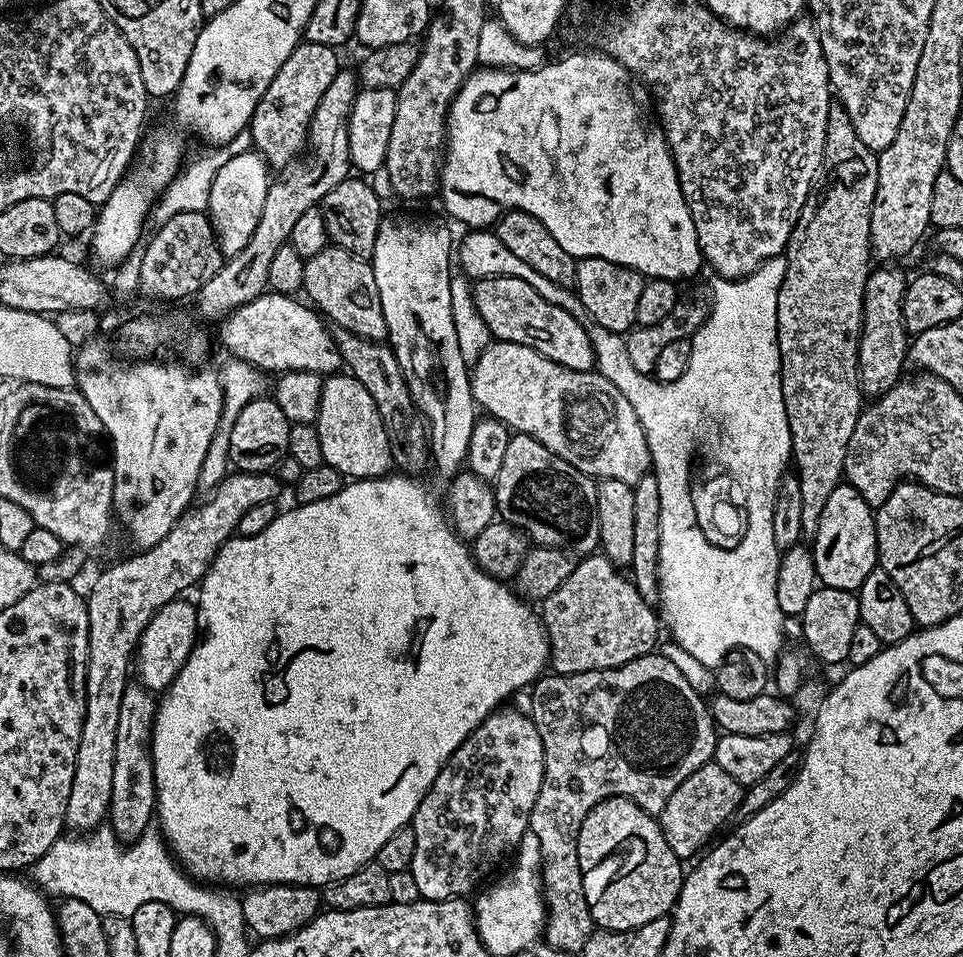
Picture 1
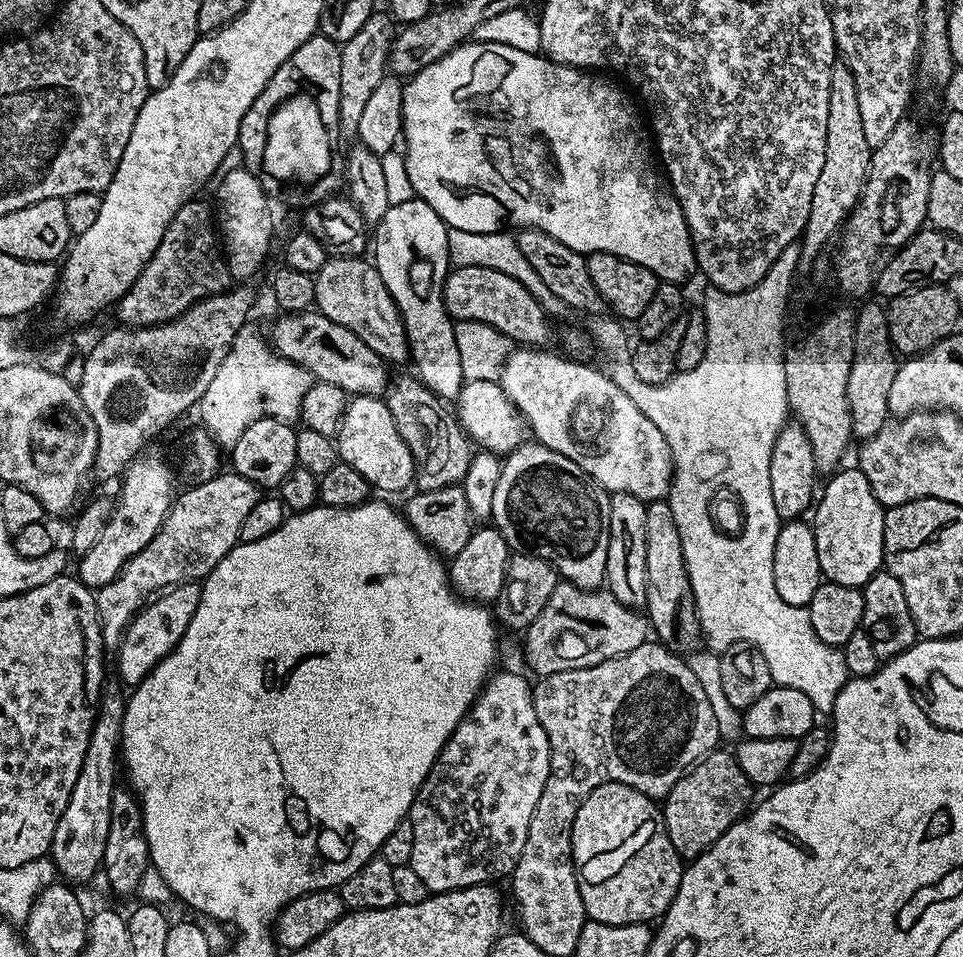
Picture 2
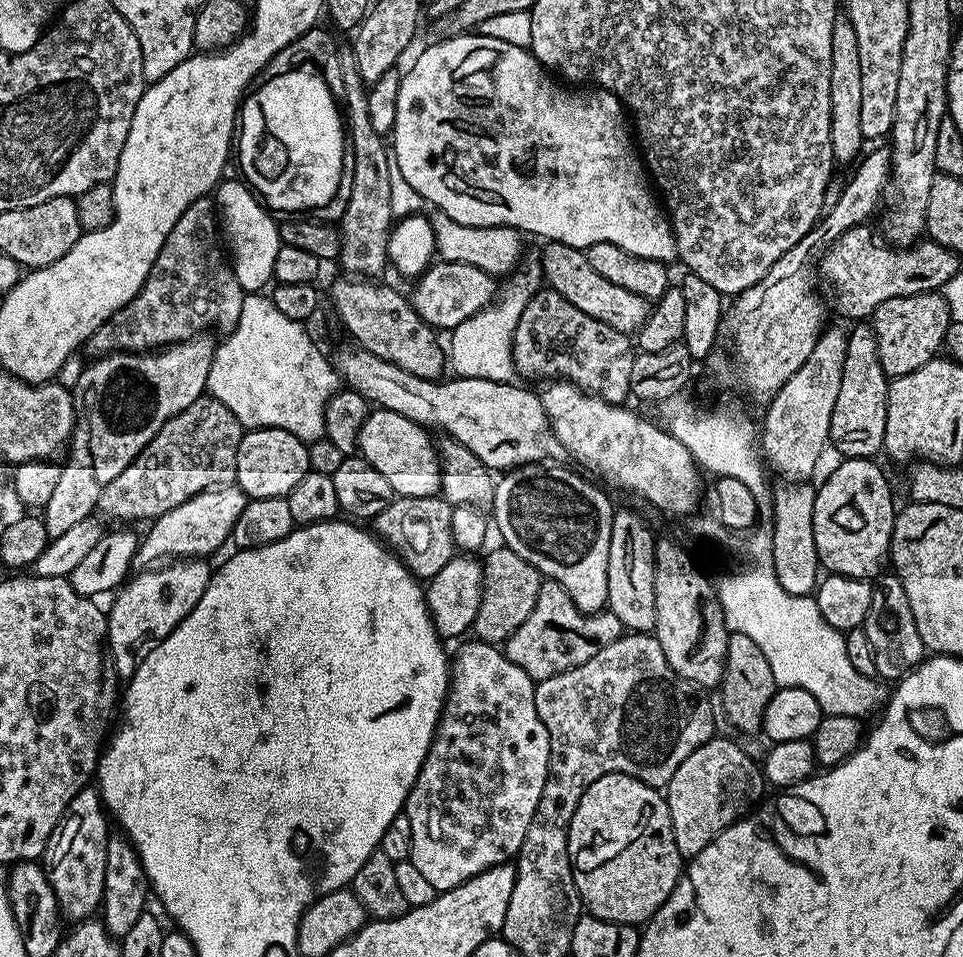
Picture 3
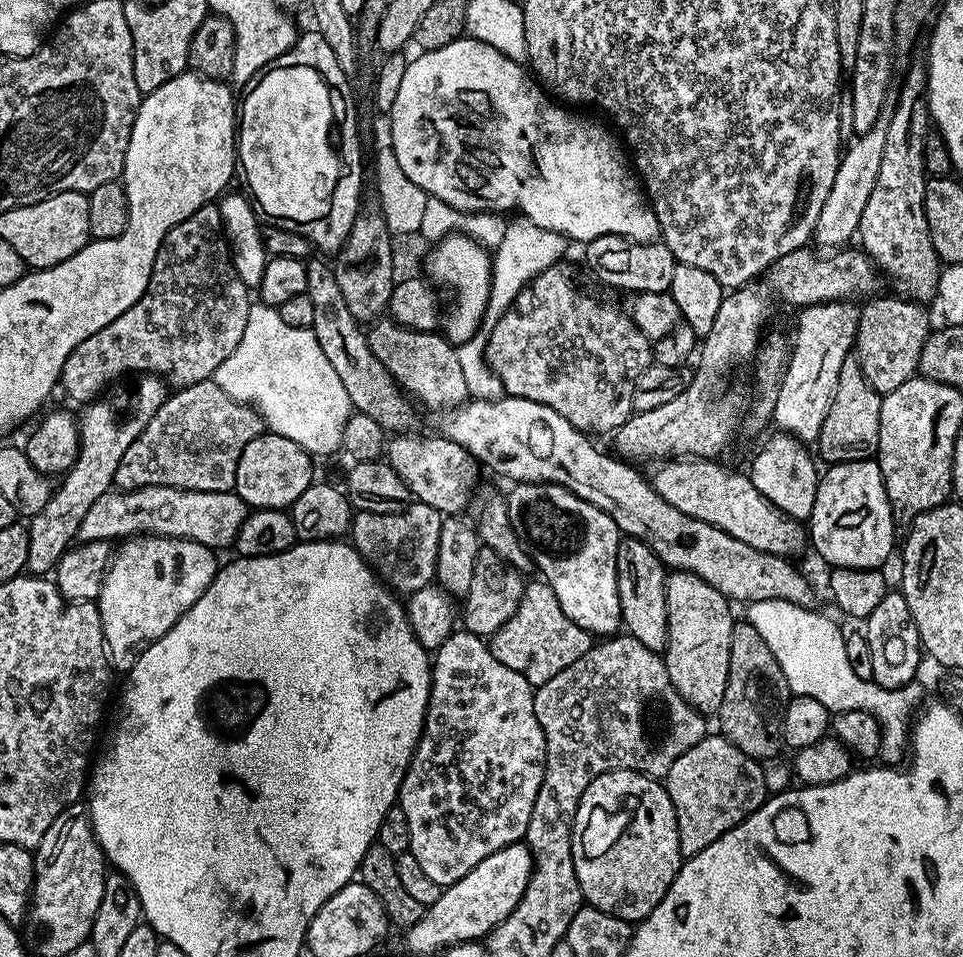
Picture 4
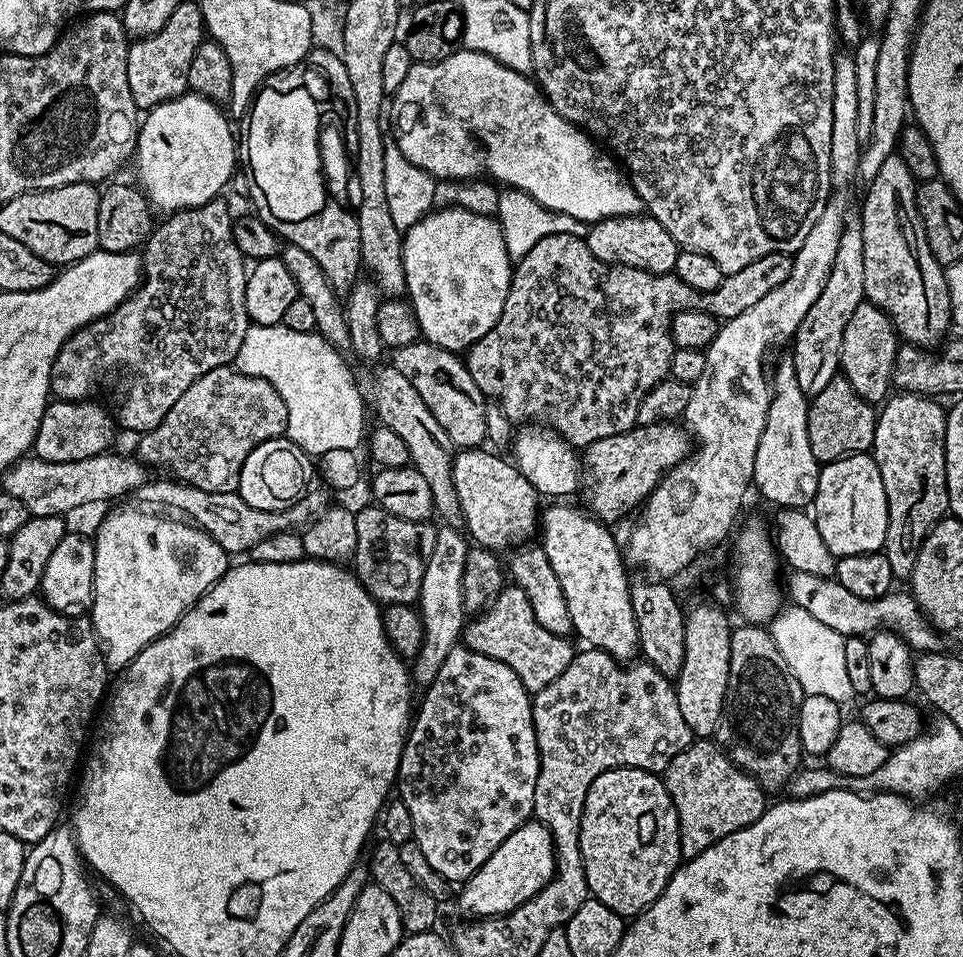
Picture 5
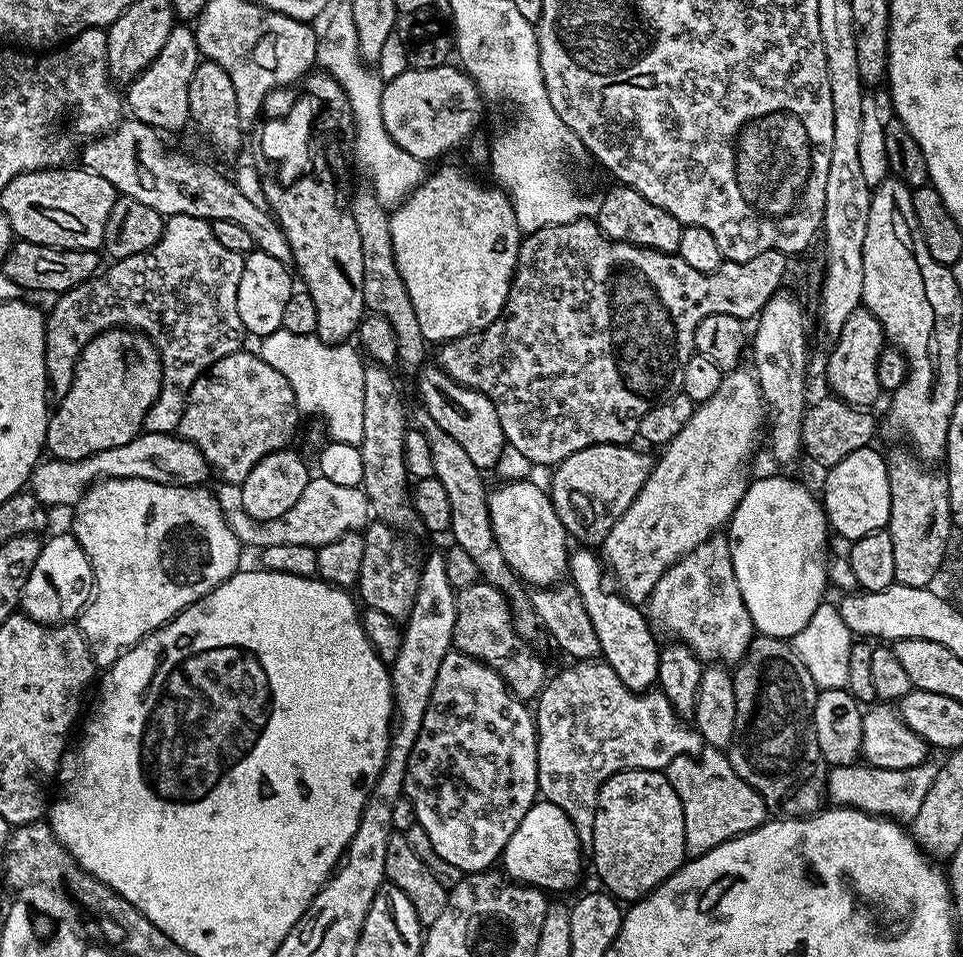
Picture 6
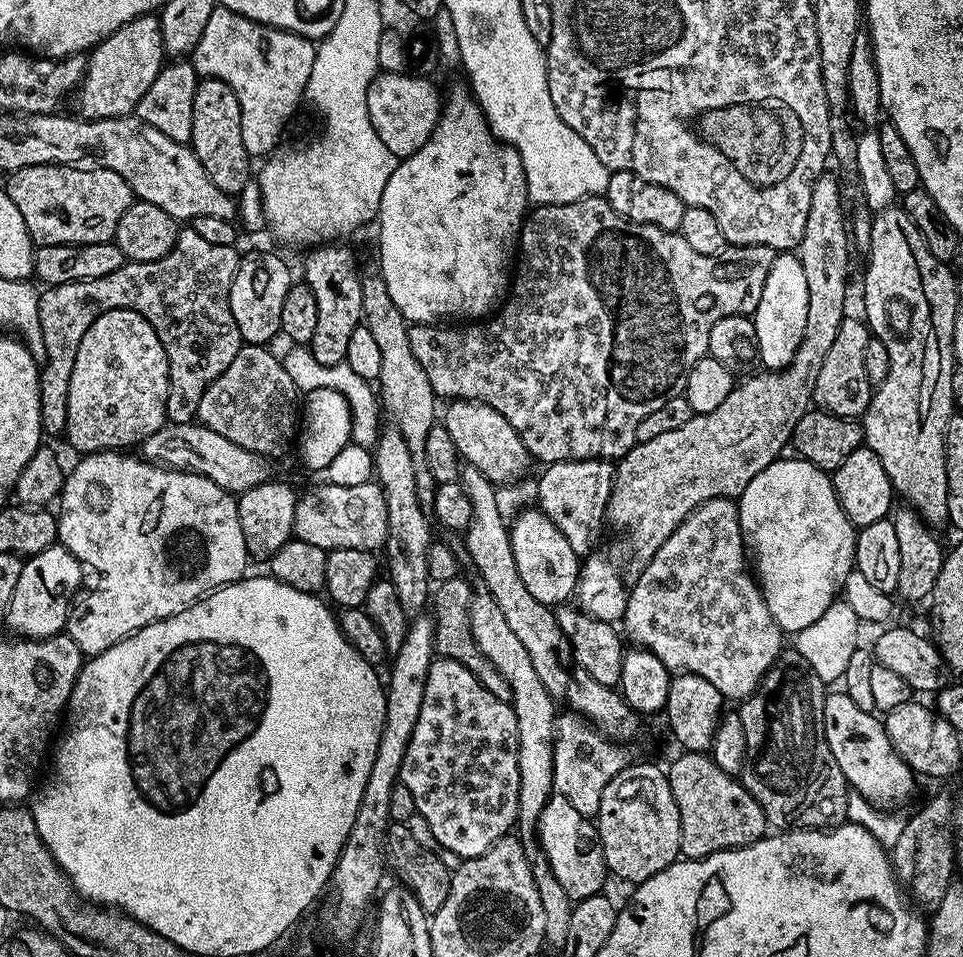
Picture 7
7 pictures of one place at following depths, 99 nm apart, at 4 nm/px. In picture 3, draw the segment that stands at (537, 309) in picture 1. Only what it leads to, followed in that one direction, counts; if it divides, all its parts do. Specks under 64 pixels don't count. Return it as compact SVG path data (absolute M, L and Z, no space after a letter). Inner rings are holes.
M449 260L429 264L423 276L413 284L416 285L413 286L412 292L410 291L412 309L418 314L418 318L426 321L429 328L433 330L441 330L440 328L451 330L458 327L462 322L466 322L466 318L470 318L488 307L498 292L497 281L490 274L486 274L486 270L478 270L478 266L466 266L466 262L451 264Z

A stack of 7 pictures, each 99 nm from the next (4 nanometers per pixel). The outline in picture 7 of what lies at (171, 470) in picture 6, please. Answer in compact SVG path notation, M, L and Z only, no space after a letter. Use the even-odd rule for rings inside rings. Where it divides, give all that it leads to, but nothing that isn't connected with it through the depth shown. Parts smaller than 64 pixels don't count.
M193 422L191 424L165 423L150 438L146 438L142 445L143 459L152 464L159 464L166 468L176 468L179 472L193 472L210 478L218 486L222 486L233 494L250 490L254 486L264 484L273 479L269 458L236 445L222 434L215 433L206 425Z

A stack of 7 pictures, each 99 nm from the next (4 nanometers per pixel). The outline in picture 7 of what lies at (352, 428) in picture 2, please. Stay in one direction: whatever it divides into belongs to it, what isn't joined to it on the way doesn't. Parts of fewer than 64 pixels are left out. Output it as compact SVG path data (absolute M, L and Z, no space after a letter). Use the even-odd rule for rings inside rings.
M529 506L511 523L510 531L514 562L518 566L518 574L522 574L522 582L526 582L526 590L530 590L530 594L534 594L538 602L549 606L563 605L567 601L564 599L567 596L569 599L575 593L582 560L574 554L574 550L570 550L570 542L566 542L562 530L558 530L558 526L554 526L554 522L550 522L550 518L546 518L546 514L539 507Z

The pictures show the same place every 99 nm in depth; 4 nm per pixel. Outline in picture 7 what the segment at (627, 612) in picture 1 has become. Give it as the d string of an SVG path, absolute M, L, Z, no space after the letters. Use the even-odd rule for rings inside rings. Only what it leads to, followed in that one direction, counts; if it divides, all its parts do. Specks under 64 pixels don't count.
M458 575L449 580L441 580L435 585L434 595L430 600L430 612L436 621L437 653L445 660L462 662L462 666L466 666L466 670L470 670L470 674L474 674L478 682L482 682L482 686L486 686L486 690L494 694L494 698L511 701L512 691L506 678L502 678L494 662L490 662L486 654L482 654L482 650L478 648L478 642L474 640L474 634L470 628L470 606L474 588L471 588L464 579L463 575Z

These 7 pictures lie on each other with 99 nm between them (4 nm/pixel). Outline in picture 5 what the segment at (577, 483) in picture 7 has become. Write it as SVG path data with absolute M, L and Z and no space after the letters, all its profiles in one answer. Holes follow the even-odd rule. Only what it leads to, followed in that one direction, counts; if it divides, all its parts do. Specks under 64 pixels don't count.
M679 423L641 424L629 432L614 434L588 445L582 452L586 475L582 480L583 503L587 511L601 522L620 520L627 512L643 505L660 485L665 472L683 464L690 455L690 436Z

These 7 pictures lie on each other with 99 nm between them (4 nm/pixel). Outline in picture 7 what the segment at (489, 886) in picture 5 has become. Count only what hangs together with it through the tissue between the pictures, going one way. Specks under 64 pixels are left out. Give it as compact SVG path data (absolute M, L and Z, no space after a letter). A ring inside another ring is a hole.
M553 794L546 802L540 815L538 839L540 849L550 862L550 870L554 870L554 878L558 878L562 890L566 890L573 902L597 895L603 889L600 887L604 879L609 879L610 873L604 861L600 834L595 823L566 802L566 798Z

